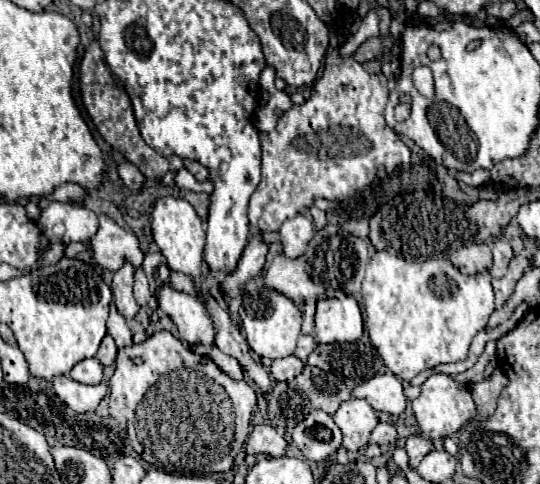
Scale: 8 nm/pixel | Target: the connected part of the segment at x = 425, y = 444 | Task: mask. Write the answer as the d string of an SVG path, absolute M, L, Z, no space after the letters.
M410 436L406 440L406 452L408 452L408 466L416 468L416 464L420 464L420 460L432 450L432 442L426 440L424 436Z

